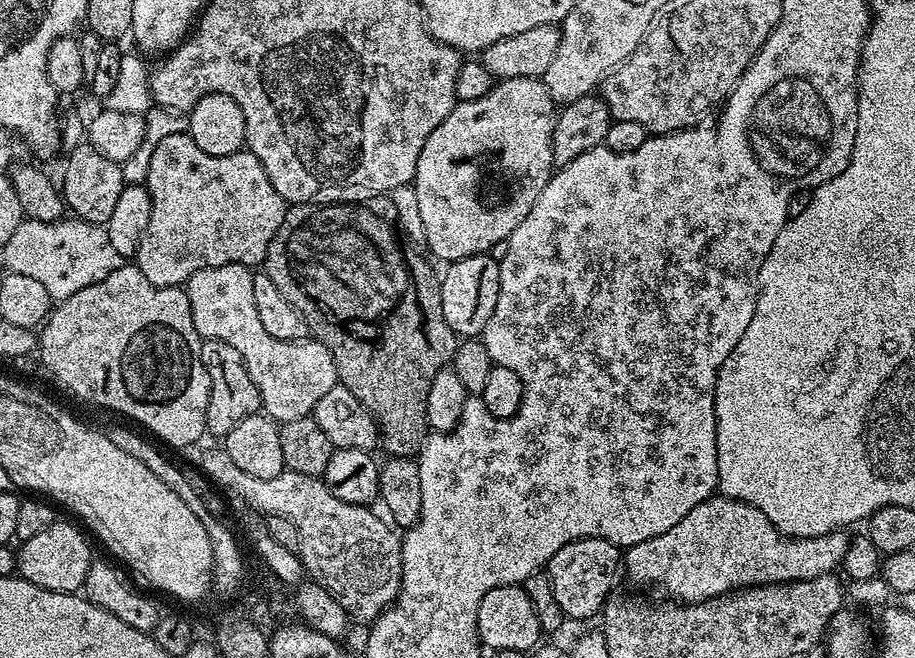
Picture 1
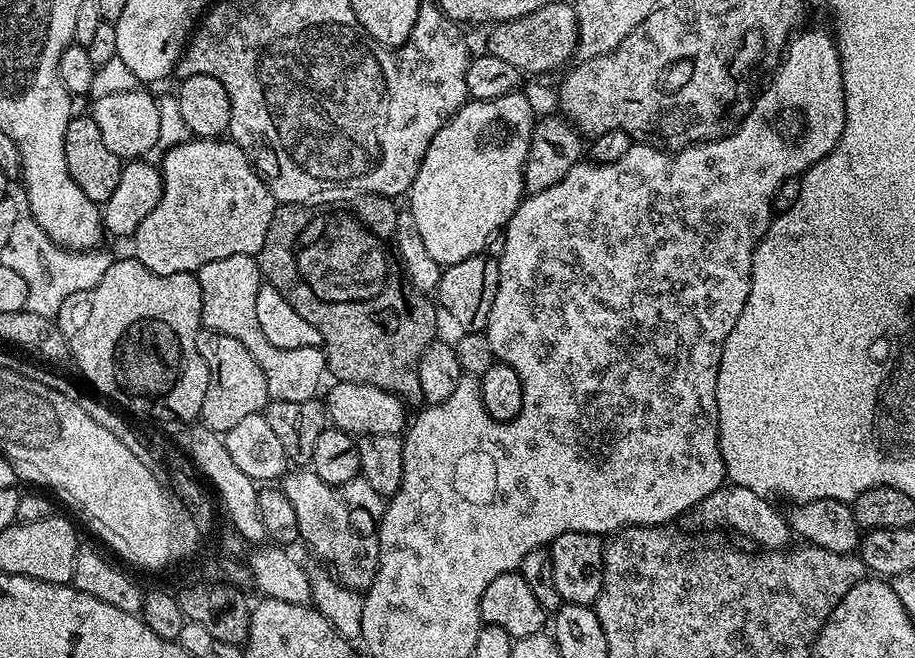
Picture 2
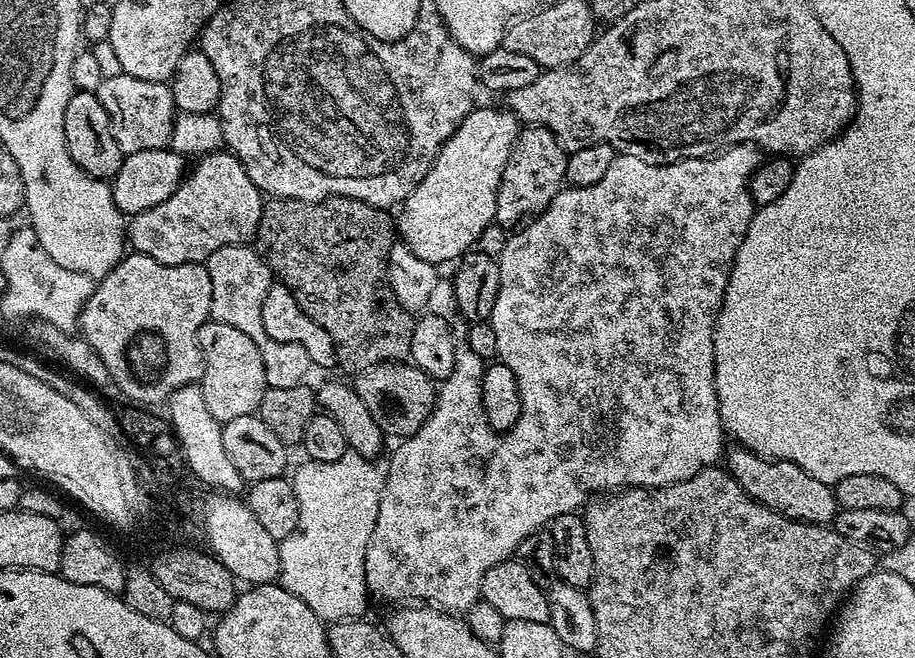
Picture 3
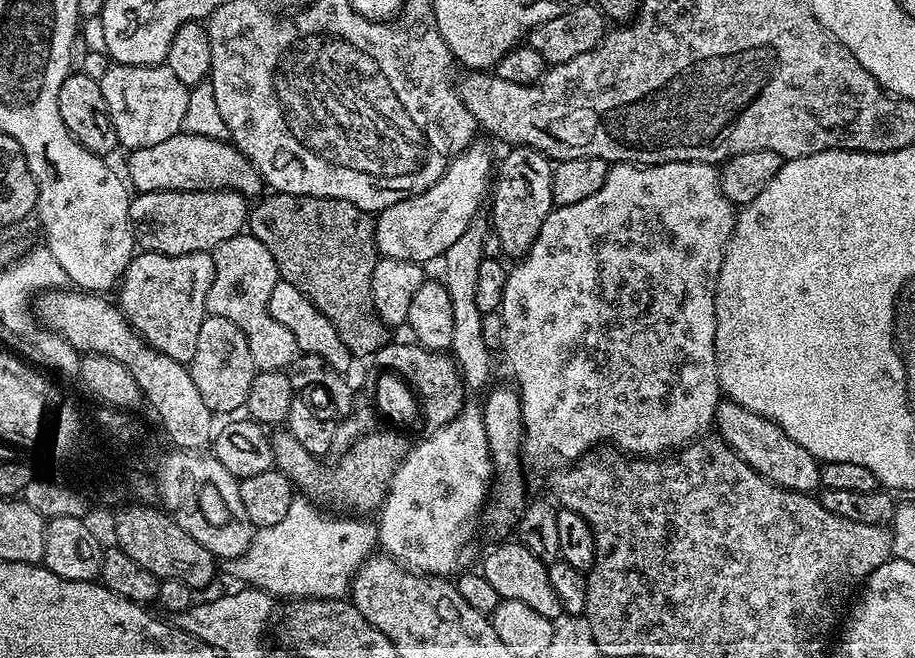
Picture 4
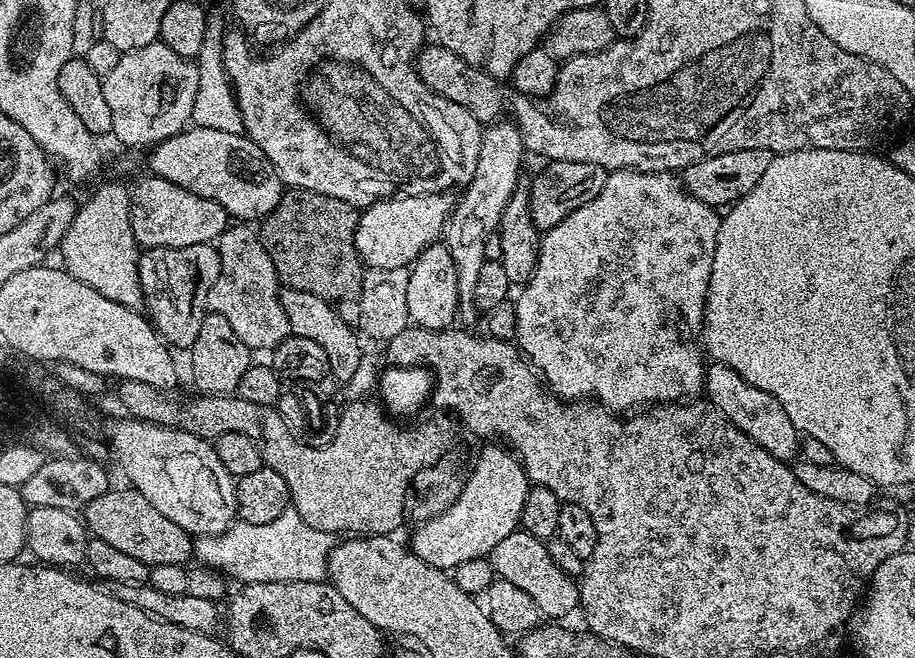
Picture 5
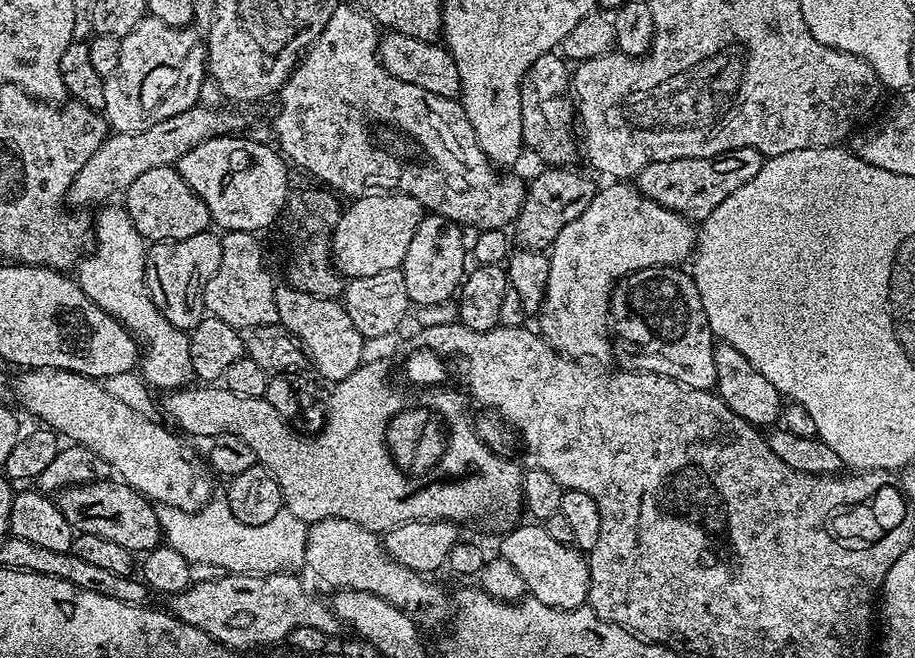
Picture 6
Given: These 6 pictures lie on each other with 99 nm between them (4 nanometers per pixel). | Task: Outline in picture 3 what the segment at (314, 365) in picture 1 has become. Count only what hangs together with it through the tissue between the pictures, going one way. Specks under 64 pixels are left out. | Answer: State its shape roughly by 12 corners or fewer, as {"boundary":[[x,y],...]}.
{"boundary":[[248,244],[208,256],[211,319],[242,330],[262,354],[268,387],[298,386],[313,367],[274,342],[262,301],[274,277]]}

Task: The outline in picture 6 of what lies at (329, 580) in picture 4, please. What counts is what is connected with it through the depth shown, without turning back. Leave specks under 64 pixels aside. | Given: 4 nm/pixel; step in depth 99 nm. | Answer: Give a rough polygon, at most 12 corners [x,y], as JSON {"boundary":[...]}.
{"boundary":[[224,498],[161,507],[166,544],[228,574],[292,572],[308,525],[246,526]]}

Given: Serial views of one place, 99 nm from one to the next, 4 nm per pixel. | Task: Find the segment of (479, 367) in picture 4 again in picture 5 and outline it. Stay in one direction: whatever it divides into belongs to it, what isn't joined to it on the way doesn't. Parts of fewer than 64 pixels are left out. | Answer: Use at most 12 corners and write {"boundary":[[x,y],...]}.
{"boundary":[[515,123],[483,129],[478,166],[442,233],[458,273],[457,313],[473,294],[518,187],[526,152]]}

